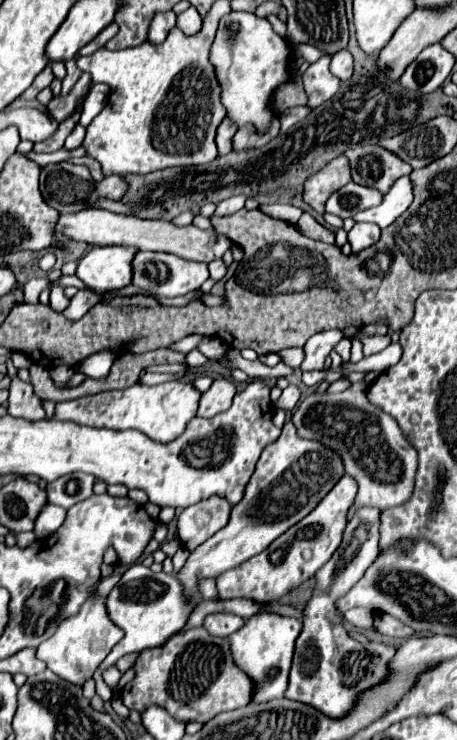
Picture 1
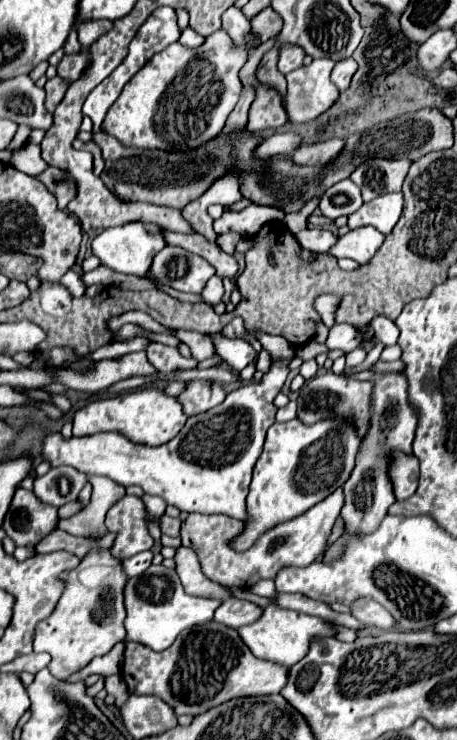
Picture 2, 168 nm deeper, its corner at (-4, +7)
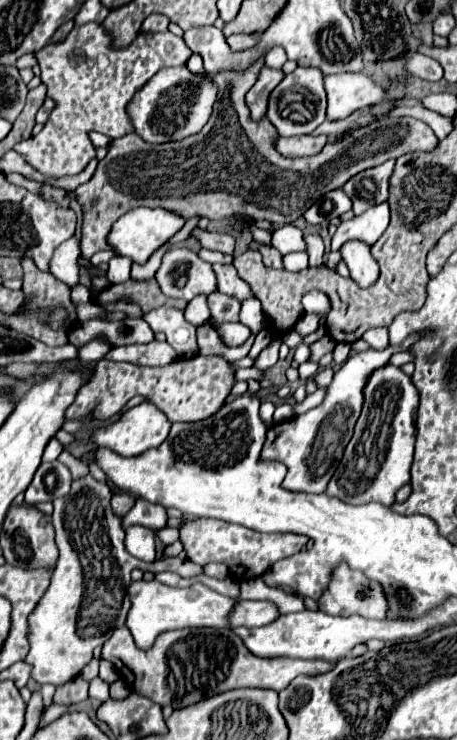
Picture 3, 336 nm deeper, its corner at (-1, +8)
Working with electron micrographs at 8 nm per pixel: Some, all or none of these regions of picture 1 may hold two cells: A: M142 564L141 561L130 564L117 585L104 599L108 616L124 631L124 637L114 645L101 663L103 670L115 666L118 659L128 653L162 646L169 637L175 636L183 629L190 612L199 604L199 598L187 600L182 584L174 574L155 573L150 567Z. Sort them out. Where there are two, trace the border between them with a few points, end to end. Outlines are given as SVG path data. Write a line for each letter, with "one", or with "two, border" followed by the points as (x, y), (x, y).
A: one

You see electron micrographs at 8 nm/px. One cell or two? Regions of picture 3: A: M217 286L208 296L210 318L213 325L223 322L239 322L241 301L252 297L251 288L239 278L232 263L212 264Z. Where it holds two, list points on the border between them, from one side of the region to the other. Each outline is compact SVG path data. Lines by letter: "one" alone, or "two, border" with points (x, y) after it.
A: two, border (215, 290), (229, 294), (240, 302)

